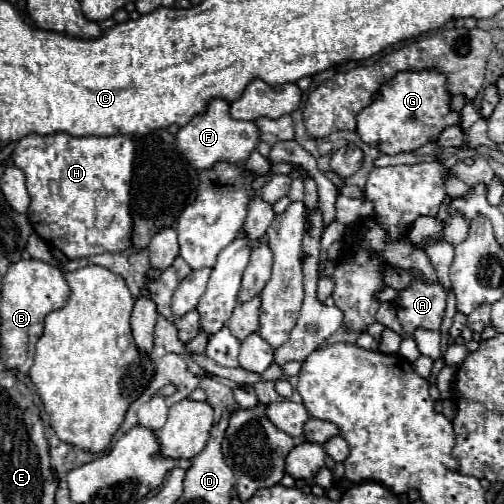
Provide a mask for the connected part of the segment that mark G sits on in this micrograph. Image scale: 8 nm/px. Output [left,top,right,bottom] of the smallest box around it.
[357,70,461,154]

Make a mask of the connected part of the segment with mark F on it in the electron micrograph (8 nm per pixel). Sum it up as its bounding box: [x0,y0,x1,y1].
[177,98,259,170]

